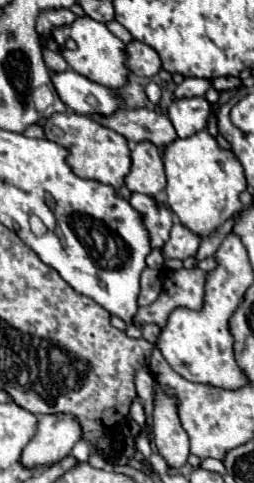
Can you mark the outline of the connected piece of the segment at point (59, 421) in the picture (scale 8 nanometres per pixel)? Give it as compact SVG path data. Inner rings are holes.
M53 413L53 415L39 415L39 429L37 435L31 439L31 443L23 451L23 465L35 467L35 465L53 465L65 455L71 453L73 445L81 439L81 425L75 421L75 417L65 413Z

